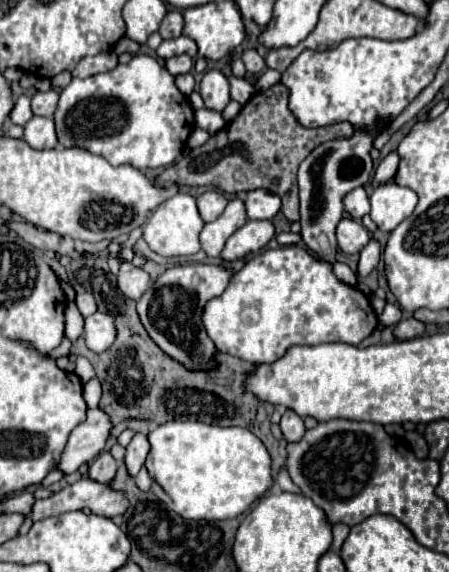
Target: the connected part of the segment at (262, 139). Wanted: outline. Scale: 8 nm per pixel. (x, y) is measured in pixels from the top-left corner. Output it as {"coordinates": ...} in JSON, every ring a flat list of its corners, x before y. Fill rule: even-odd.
{"coordinates":[[276,83,266,91,254,93,234,121,230,121,218,133,210,135,210,139,202,147,192,149,178,163,166,167,154,183,170,181,184,187,212,185,230,195,266,189,282,199,282,213,286,215,286,219,290,223,298,221,298,165,304,161,308,151,312,151,312,147,318,147,328,139,336,139,336,135,352,135,352,125,348,121,342,121,316,129,304,127,288,109,288,95,288,87,284,87,282,83],[236,171,242,171,246,181,236,181]]}

